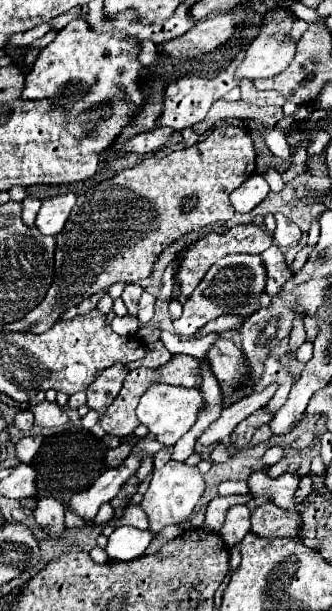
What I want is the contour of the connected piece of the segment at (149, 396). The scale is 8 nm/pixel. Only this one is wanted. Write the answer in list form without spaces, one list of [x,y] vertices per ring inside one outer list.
[[[153,383],[143,393],[137,405],[137,419],[149,429],[149,433],[155,435],[157,441],[161,441],[163,445],[173,445],[193,427],[201,409],[203,409],[201,389],[185,389],[185,387],[173,387],[167,383]]]

